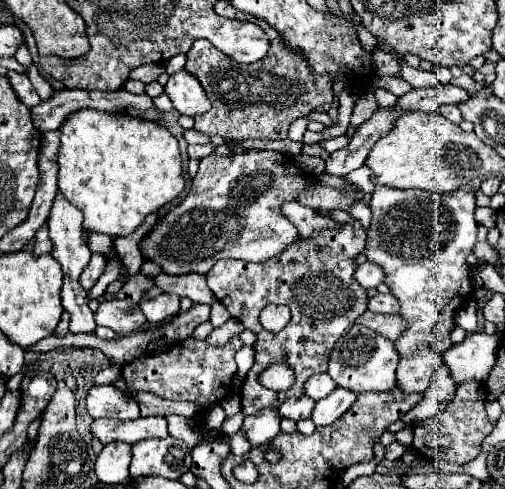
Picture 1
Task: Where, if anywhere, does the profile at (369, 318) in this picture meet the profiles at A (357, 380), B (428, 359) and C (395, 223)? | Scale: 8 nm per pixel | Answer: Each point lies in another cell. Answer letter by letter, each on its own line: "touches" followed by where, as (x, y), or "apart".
A: touches (374, 331)
B: apart
C: touches (403, 324)

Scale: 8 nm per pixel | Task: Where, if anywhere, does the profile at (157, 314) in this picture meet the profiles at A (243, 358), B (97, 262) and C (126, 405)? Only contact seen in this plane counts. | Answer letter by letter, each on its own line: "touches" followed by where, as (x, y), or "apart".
A: apart
B: apart
C: apart

